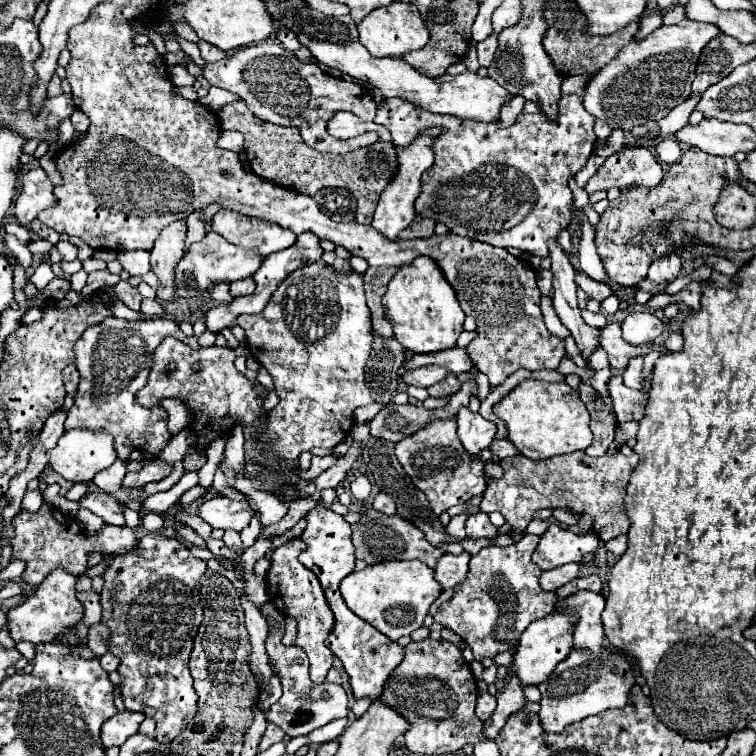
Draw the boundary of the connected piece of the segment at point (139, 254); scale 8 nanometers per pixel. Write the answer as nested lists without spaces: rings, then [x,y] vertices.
[[[142,249],[118,253],[118,261],[130,275],[146,275],[150,271],[150,253]]]

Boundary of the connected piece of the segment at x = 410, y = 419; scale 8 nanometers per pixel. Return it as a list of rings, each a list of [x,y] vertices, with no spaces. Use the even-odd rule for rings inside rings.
[[[466,381],[464,387],[450,397],[446,407],[440,409],[424,409],[422,405],[388,405],[370,421],[370,435],[384,441],[402,441],[404,437],[414,435],[424,429],[426,423],[436,419],[456,417],[462,407],[468,407],[470,391],[476,389],[476,383]]]

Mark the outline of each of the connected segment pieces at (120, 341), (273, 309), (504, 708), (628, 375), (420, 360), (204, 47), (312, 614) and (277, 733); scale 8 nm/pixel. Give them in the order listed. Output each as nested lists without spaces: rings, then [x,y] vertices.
[[[118,317],[104,319],[100,325],[88,327],[82,339],[74,345],[76,367],[80,371],[80,385],[64,429],[104,429],[114,435],[116,451],[122,461],[150,461],[172,439],[168,431],[166,409],[146,409],[136,403],[136,391],[146,385],[152,355],[158,343],[174,335],[194,350],[200,348],[195,336],[188,337],[170,319],[146,319],[126,321]]]
[[[316,261],[290,273],[270,297],[270,303],[258,315],[238,315],[236,323],[246,331],[246,347],[274,379],[274,391],[280,403],[268,411],[262,427],[254,431],[254,441],[278,459],[294,461],[312,447],[332,449],[350,431],[354,409],[370,405],[372,397],[364,381],[364,367],[372,349],[370,309],[364,297],[362,275],[338,275],[326,263]]]
[[[510,667],[510,679],[508,679],[506,687],[496,693],[496,699],[498,699],[498,707],[494,709],[494,715],[484,723],[488,739],[496,739],[500,729],[504,727],[508,715],[518,711],[518,709],[522,709],[526,705],[526,697],[522,693],[522,683],[516,677],[514,667]]]
[[[636,357],[636,359],[630,361],[630,365],[626,367],[626,371],[624,371],[622,377],[624,377],[624,383],[626,383],[628,387],[648,391],[648,389],[650,389],[650,379],[644,381],[644,385],[642,385],[642,383],[640,383],[640,375],[642,375],[642,357]]]
[[[452,347],[450,351],[440,351],[434,355],[412,355],[404,363],[404,371],[412,371],[412,369],[418,369],[424,365],[442,365],[454,375],[472,371],[470,357],[466,355],[466,349],[460,349],[460,347]]]
[[[200,41],[198,47],[200,47],[200,53],[202,53],[202,59],[208,61],[208,63],[216,63],[216,61],[220,61],[220,59],[226,57],[224,51],[220,51],[218,47],[214,47],[214,45],[210,45],[210,43]]]
[[[292,539],[272,551],[272,565],[266,575],[268,591],[270,591],[268,597],[282,615],[292,617],[296,621],[298,625],[296,645],[302,647],[310,659],[310,679],[314,683],[324,683],[326,673],[332,667],[332,659],[334,659],[334,655],[328,651],[324,643],[326,635],[330,633],[330,627],[334,627],[334,615],[322,595],[318,577],[298,561],[298,555],[304,549],[306,549],[306,543],[302,539]]]
[[[268,725],[264,737],[262,737],[260,745],[258,745],[258,753],[260,753],[260,751],[266,751],[270,745],[274,745],[274,743],[278,743],[278,741],[282,741],[282,739],[284,739],[284,731],[282,731],[280,727]]]

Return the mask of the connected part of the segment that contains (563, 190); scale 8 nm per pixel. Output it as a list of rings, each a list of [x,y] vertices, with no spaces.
[[[564,95],[560,99],[558,121],[554,123],[546,121],[542,113],[520,113],[518,121],[508,129],[500,129],[498,123],[474,123],[450,115],[434,115],[404,99],[386,99],[374,117],[374,123],[384,125],[392,133],[396,147],[406,147],[406,143],[410,143],[430,125],[444,127],[444,133],[434,141],[432,147],[436,155],[434,165],[422,175],[422,191],[414,203],[418,217],[428,217],[436,223],[444,223],[452,233],[458,233],[460,237],[470,237],[496,247],[516,247],[538,257],[548,255],[546,243],[550,239],[558,241],[558,233],[572,221],[568,179],[586,165],[594,149],[594,121],[596,119],[582,107],[580,95]]]

